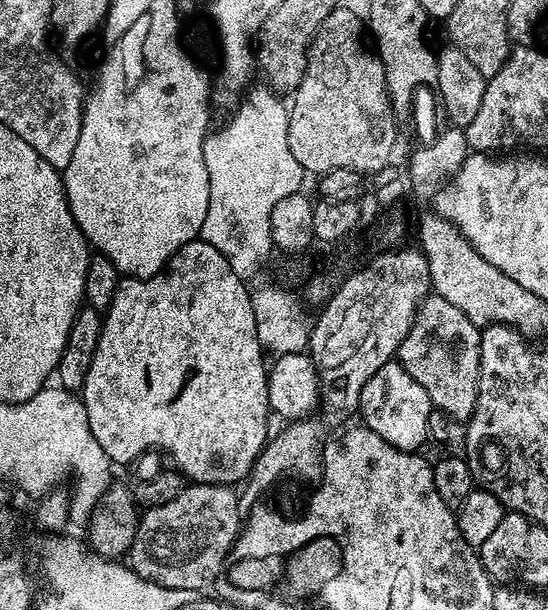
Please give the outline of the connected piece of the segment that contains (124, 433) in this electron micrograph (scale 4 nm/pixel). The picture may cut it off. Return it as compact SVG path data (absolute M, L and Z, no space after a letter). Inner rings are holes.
M201 238L191 240L189 244L176 251L168 261L167 268L157 276L151 276L149 280L121 279L118 290L114 294L114 302L107 312L103 313L104 325L82 389L82 399L86 408L86 417L89 418L90 430L93 431L94 438L98 440L113 465L128 464L131 460L138 459L143 452L150 451L151 448L161 448L162 451L168 452L169 458L176 463L175 471L184 473L185 470L198 470L200 472L200 470L212 470L212 460L220 456L220 448L222 448L222 456L224 458L228 456L232 460L232 470L220 470L220 484L236 486L236 483L239 485L247 481L255 462L252 456L256 459L260 457L260 452L269 440L267 416L270 411L267 398L269 369L266 367L266 362L264 364L266 352L258 342L258 326L254 326L252 292L247 286L249 285L246 280L230 268L227 258Z

